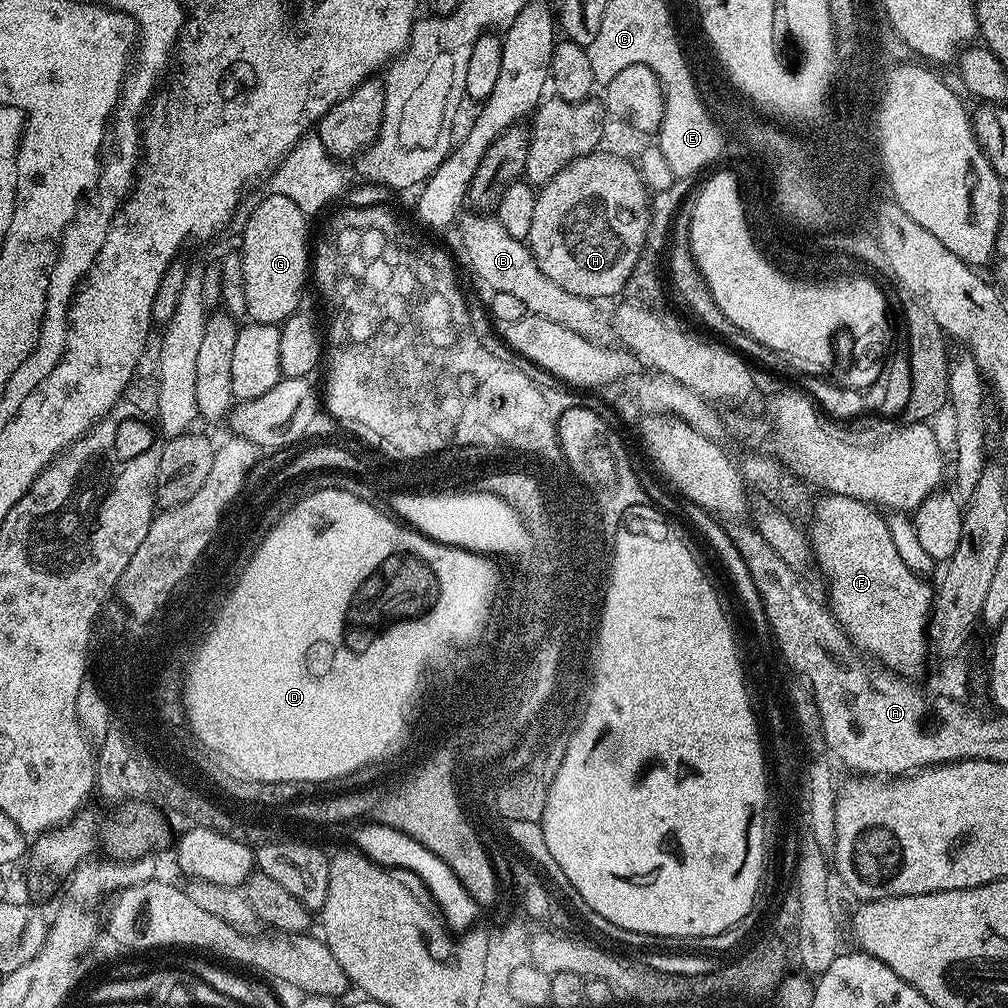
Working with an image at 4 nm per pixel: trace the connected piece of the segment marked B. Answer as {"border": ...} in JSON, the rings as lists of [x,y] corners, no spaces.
{"border":[[[472,214],[476,216],[461,215],[458,220],[460,228],[460,240],[464,243],[464,252],[472,263],[472,272],[492,292],[502,294],[514,294],[522,301],[522,306],[528,308],[529,313],[541,316],[550,322],[558,322],[558,326],[566,326],[566,330],[574,330],[574,334],[582,334],[582,338],[597,342],[607,341],[610,336],[610,320],[604,317],[604,312],[597,301],[587,300],[584,296],[570,294],[558,286],[558,282],[550,282],[542,270],[538,270],[538,262],[534,262],[534,254],[528,249],[527,243],[518,238],[510,238],[510,233],[502,227],[502,222],[496,220],[492,214]]]}

